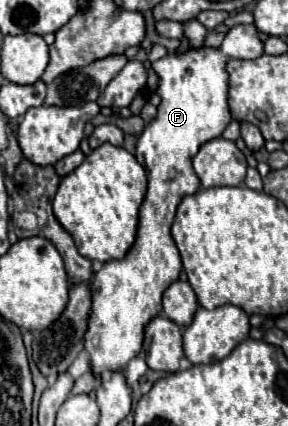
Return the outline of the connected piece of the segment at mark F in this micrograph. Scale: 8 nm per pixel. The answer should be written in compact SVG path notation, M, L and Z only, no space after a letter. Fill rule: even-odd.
M239 24L229 28L225 34L221 48L213 46L201 46L201 48L187 48L185 52L171 50L165 58L153 62L153 70L159 76L157 94L161 98L161 104L157 106L155 118L143 128L143 132L137 138L137 160L147 170L149 188L139 208L139 224L137 224L137 238L125 258L121 260L109 260L103 264L103 268L91 278L91 290L93 290L93 310L89 318L89 328L85 332L85 350L91 356L91 368L95 374L111 372L115 368L125 368L131 358L135 358L141 352L143 336L145 336L145 324L155 318L161 312L161 296L173 284L181 274L181 254L171 238L171 224L175 218L177 204L187 196L195 194L201 186L197 174L192 166L192 158L199 151L199 146L221 136L227 124L231 122L231 110L227 104L227 62L235 58L259 58L263 54L263 40L259 38L259 32L255 24Z

